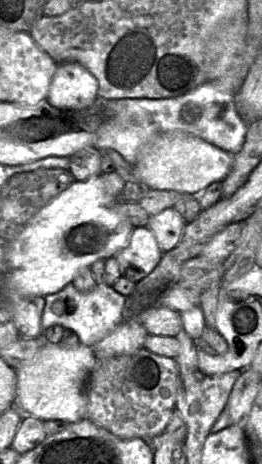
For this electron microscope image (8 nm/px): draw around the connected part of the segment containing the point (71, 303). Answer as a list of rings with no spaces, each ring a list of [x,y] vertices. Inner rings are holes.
[[[72,282],[44,298],[42,329],[45,331],[53,325],[61,325],[65,329],[73,330],[78,335],[80,343],[89,347],[110,334],[122,322],[122,311],[126,299],[106,283],[96,284],[91,291],[82,293]]]

